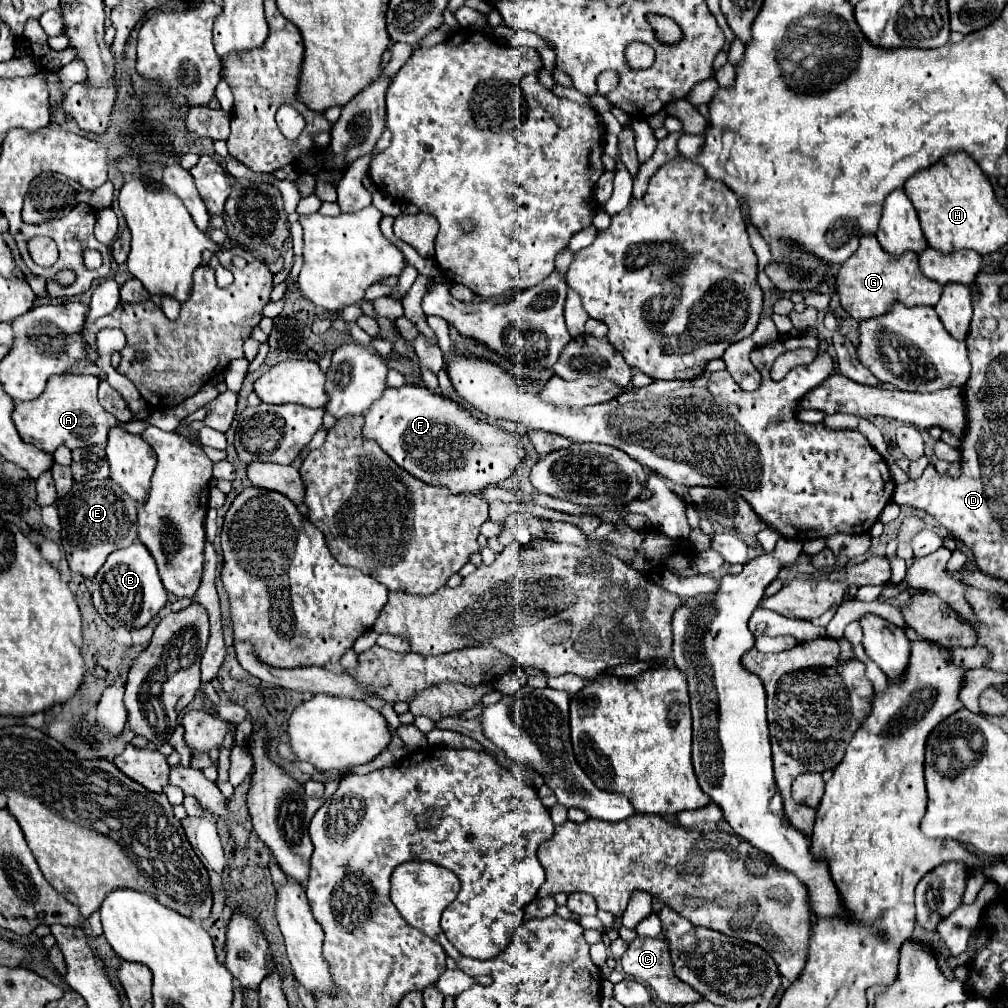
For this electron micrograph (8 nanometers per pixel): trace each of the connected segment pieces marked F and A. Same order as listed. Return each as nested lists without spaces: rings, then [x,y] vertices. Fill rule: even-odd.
[[[399,386],[399,388],[387,388],[379,400],[375,400],[369,408],[369,412],[363,416],[363,436],[367,440],[375,440],[399,468],[411,472],[415,478],[419,478],[425,484],[439,484],[449,488],[453,494],[461,492],[479,492],[489,484],[497,484],[505,478],[509,478],[523,462],[525,448],[521,444],[519,434],[511,434],[501,430],[499,426],[493,426],[485,420],[479,420],[465,412],[461,406],[457,406],[453,400],[431,394],[425,386]]]
[[[57,374],[51,376],[47,382],[45,392],[31,400],[31,402],[19,402],[13,410],[13,422],[17,426],[19,436],[37,446],[39,450],[53,454],[55,448],[67,446],[67,448],[83,448],[89,444],[105,444],[109,430],[115,426],[121,426],[131,434],[141,434],[147,427],[147,422],[132,420],[119,422],[113,414],[103,410],[97,400],[97,376],[69,376],[69,374]]]

